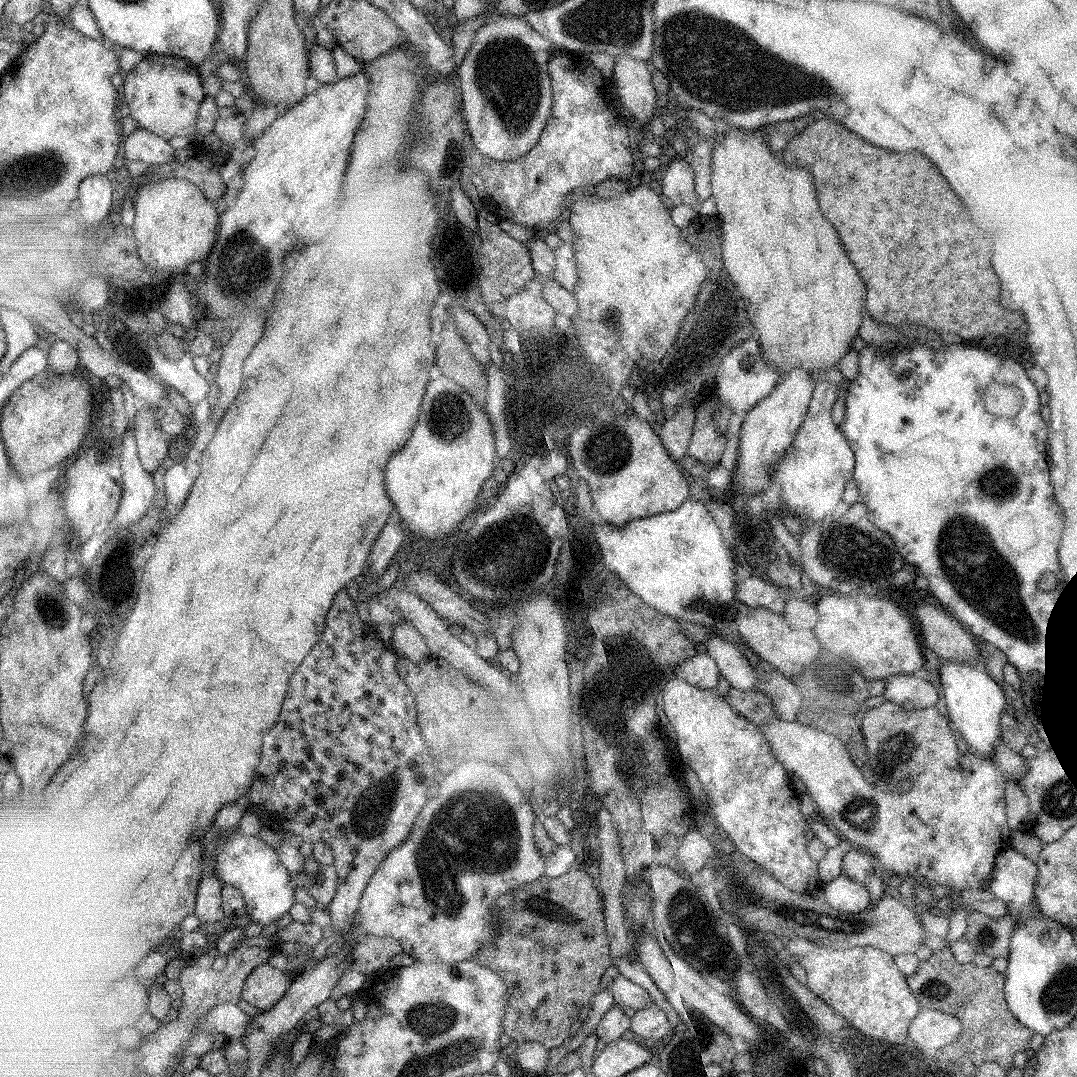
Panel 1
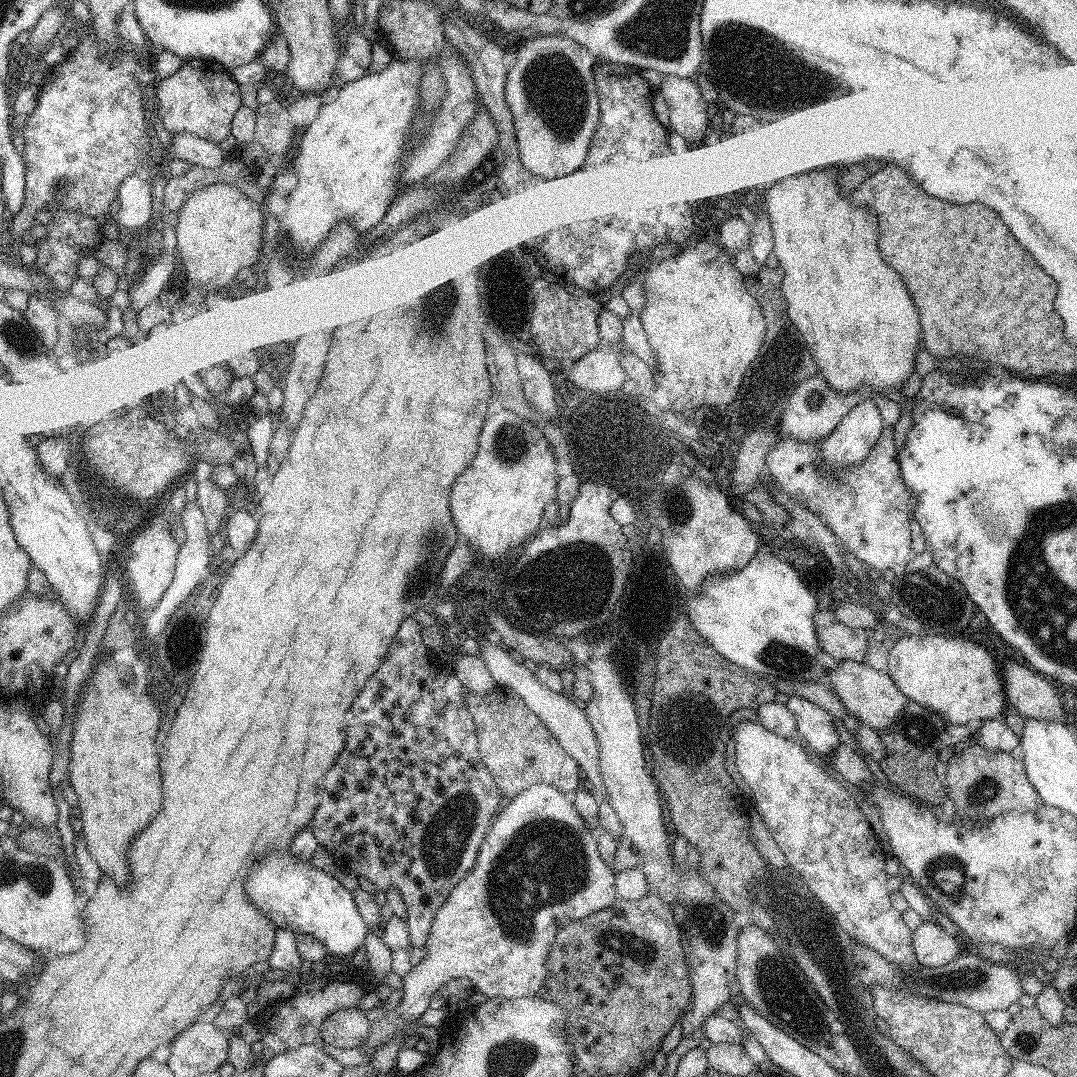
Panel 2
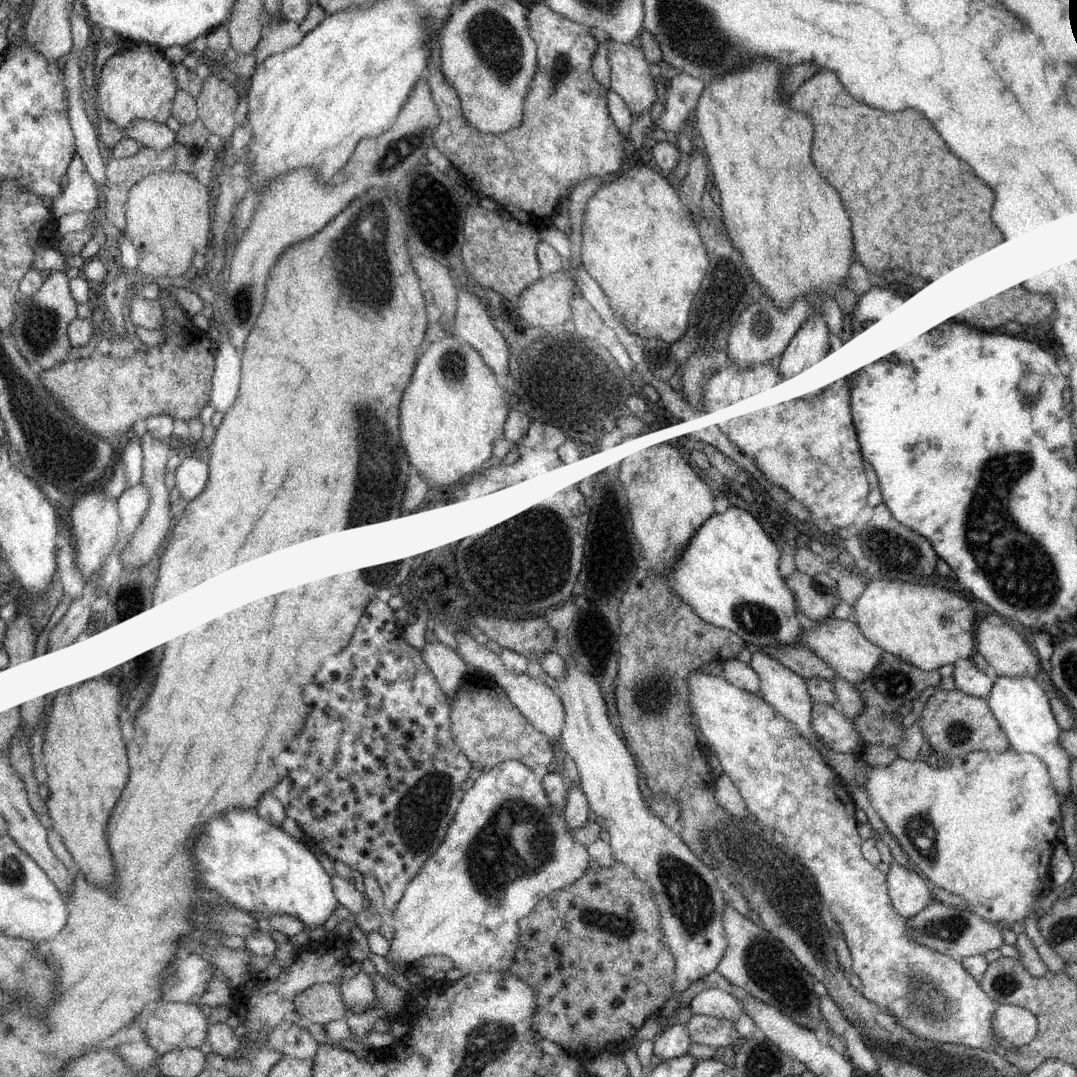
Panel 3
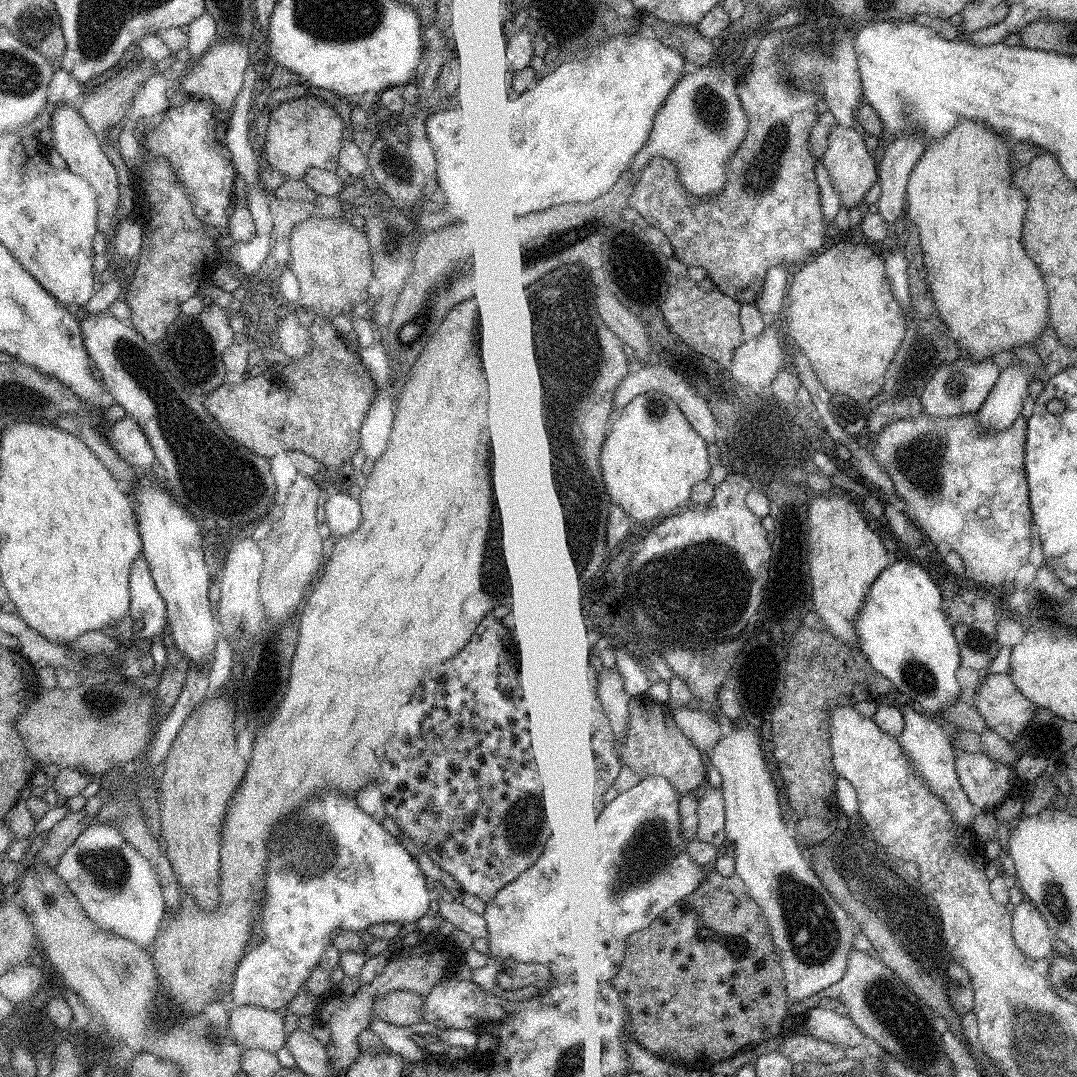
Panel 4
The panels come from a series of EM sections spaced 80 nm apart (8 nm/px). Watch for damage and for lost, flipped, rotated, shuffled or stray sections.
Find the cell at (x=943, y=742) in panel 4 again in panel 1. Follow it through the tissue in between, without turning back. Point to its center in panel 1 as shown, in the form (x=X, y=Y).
(x=734, y=666)

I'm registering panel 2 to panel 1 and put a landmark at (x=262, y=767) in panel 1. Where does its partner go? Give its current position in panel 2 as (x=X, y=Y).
(x=331, y=803)

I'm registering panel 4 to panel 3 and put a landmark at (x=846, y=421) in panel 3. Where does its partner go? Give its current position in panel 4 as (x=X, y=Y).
(x=1019, y=476)

